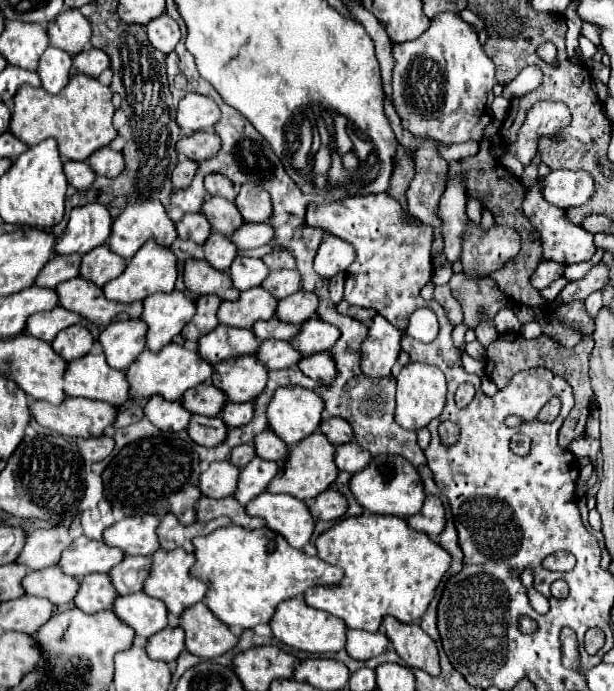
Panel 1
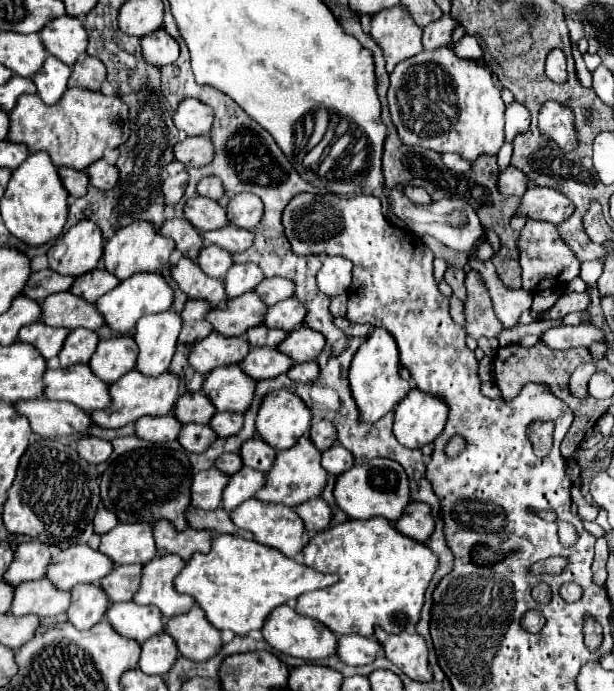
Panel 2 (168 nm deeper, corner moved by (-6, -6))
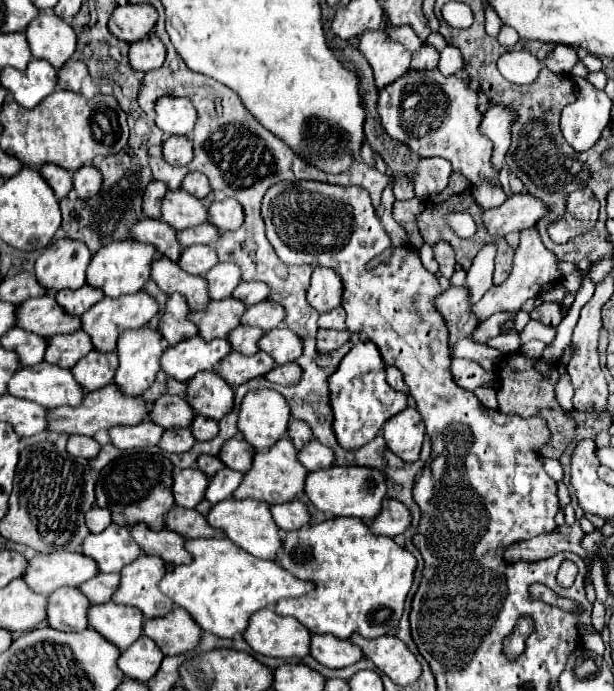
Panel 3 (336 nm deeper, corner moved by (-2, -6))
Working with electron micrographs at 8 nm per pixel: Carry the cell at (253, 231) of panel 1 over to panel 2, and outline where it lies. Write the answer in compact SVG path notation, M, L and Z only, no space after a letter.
M227 225L219 231L203 233L203 241L215 243L215 245L227 249L229 253L243 253L251 247L251 243L255 243L255 233L247 231L247 229L239 229L235 225Z

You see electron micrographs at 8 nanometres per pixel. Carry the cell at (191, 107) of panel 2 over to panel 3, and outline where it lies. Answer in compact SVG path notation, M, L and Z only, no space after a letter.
M161 97L155 103L155 123L167 135L189 135L197 121L197 111L185 97Z

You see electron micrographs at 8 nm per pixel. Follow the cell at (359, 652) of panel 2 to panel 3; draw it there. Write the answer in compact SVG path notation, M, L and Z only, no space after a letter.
M313 635L311 657L329 669L343 669L347 665L357 663L363 653L351 641L335 639L331 635Z

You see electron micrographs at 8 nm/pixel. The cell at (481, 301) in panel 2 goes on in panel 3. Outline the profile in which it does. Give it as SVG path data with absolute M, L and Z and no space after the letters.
M449 287L435 299L435 307L445 319L451 345L469 337L477 329L477 319L471 313L469 291L465 287Z

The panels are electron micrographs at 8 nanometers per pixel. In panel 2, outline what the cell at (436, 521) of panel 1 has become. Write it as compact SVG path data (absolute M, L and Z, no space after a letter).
M419 501L409 503L403 517L397 521L397 529L411 539L427 543L435 531L435 519L431 515L431 507Z

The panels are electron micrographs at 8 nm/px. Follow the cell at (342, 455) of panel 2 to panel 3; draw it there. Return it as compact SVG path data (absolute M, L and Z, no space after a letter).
M313 439L303 449L297 451L297 459L307 471L317 471L333 465L333 451Z

